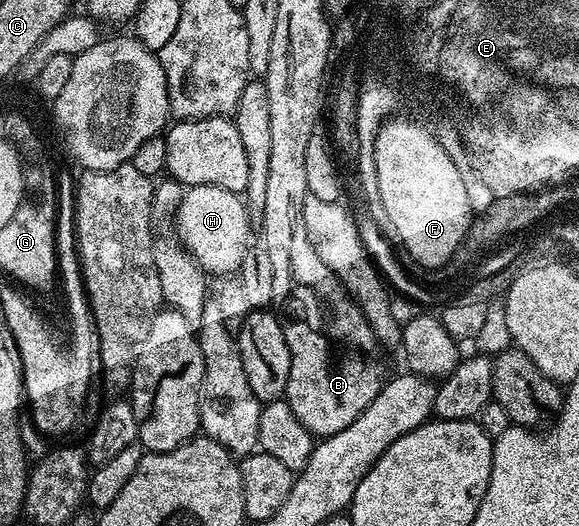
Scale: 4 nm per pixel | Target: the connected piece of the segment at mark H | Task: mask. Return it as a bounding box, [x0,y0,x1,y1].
[177,186,253,275]

